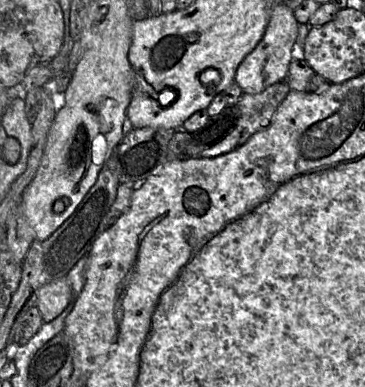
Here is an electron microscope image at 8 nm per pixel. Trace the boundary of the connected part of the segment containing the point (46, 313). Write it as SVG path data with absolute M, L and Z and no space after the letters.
M66 277L53 280L40 288L37 307L44 323L54 320L66 309L71 295L71 286Z

